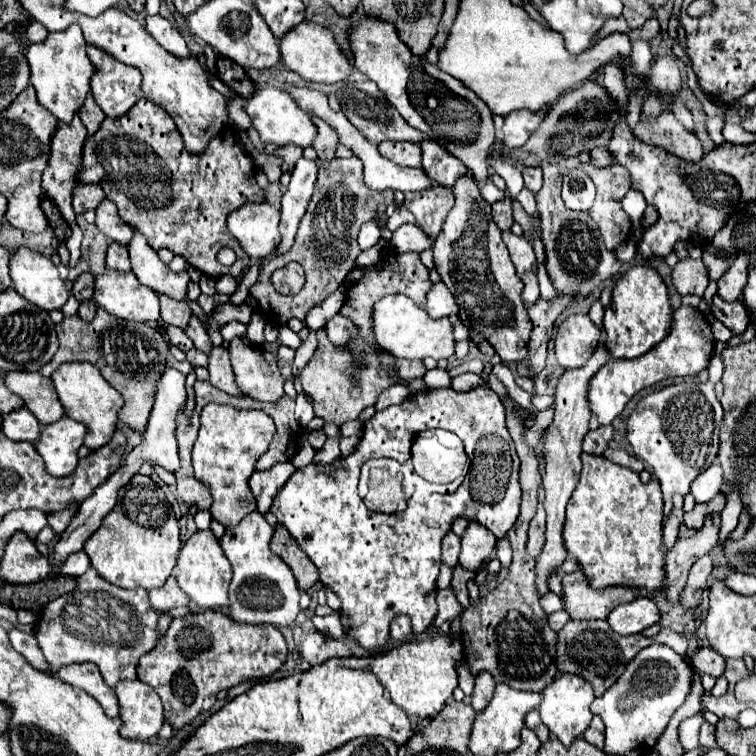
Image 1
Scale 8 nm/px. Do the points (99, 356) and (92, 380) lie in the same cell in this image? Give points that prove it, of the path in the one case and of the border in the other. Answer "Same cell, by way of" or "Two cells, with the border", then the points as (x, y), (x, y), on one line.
Two cells, with the border (51, 377), (61, 364), (68, 361), (87, 361), (93, 364), (93, 366), (99, 369), (103, 378), (123, 397), (124, 404), (118, 415), (119, 422)

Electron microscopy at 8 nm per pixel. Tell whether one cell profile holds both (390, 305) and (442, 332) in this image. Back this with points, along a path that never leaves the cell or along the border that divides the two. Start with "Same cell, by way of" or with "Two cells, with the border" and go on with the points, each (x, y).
Same cell, by way of (412, 323)

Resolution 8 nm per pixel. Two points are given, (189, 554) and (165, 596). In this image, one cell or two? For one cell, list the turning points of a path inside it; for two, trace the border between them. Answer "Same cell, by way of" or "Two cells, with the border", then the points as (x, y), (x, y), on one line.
Two cells, with the border (173, 574), (176, 576), (177, 582), (179, 583), (181, 590), (183, 590), (183, 592), (186, 592), (192, 601)

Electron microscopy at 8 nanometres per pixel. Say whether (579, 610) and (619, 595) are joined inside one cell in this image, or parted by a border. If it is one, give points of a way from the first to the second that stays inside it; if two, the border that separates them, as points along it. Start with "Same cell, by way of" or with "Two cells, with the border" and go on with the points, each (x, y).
Same cell, by way of (599, 601)

